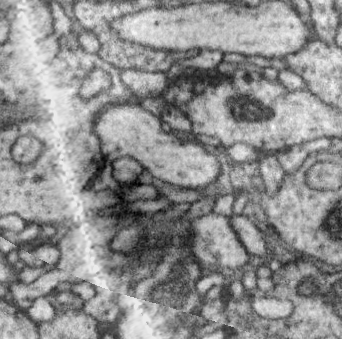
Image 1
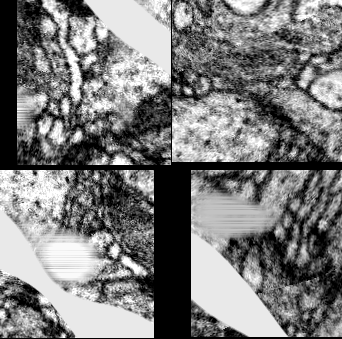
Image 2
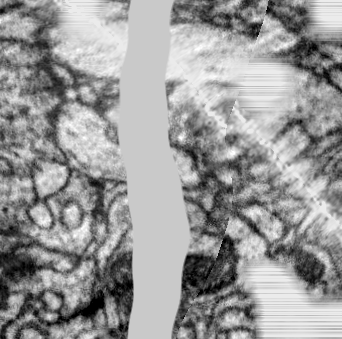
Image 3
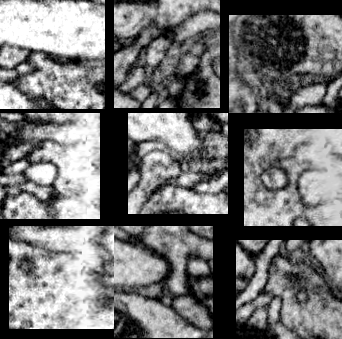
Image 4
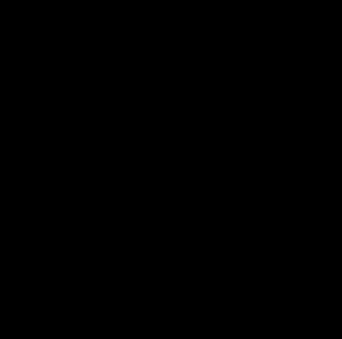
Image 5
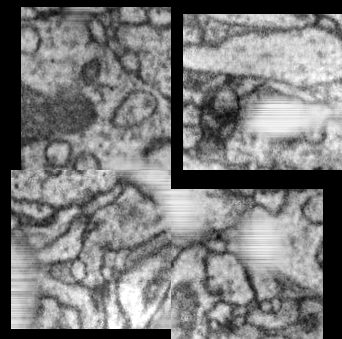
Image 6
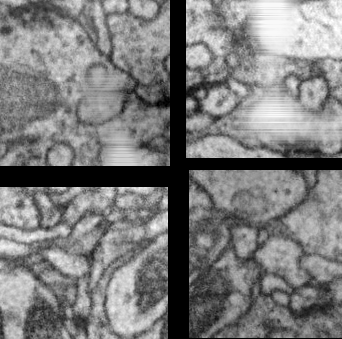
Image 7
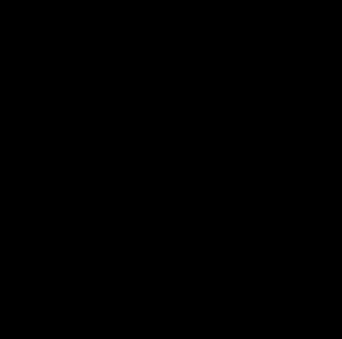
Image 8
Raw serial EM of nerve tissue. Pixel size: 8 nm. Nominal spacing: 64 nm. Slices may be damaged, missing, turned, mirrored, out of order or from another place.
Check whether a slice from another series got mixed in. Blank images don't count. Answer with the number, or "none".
2

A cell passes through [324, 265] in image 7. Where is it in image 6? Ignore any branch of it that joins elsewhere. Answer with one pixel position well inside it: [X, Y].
[267, 286]

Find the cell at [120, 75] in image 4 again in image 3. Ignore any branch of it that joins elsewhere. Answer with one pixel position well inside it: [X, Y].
[293, 145]

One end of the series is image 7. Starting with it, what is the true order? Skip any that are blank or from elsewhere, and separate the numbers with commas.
7, 6, 1, 4, 3

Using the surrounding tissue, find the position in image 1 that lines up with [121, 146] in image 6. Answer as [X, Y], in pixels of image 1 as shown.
[80, 123]

